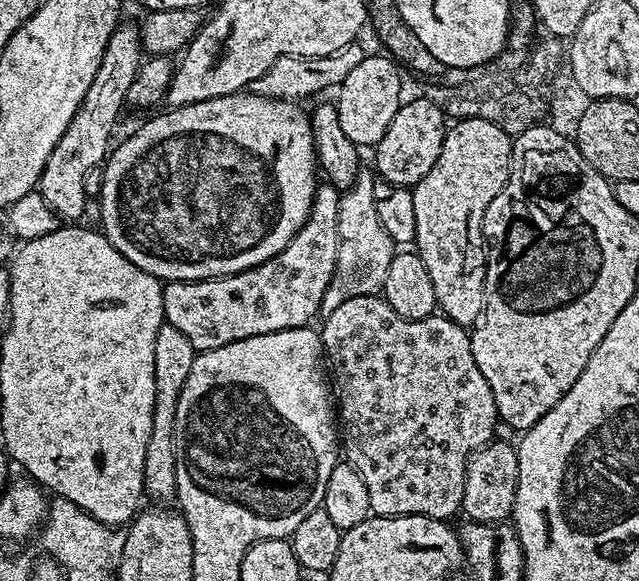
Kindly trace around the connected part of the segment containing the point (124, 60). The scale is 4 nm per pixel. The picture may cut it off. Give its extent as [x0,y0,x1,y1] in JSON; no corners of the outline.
[37,21,145,220]

